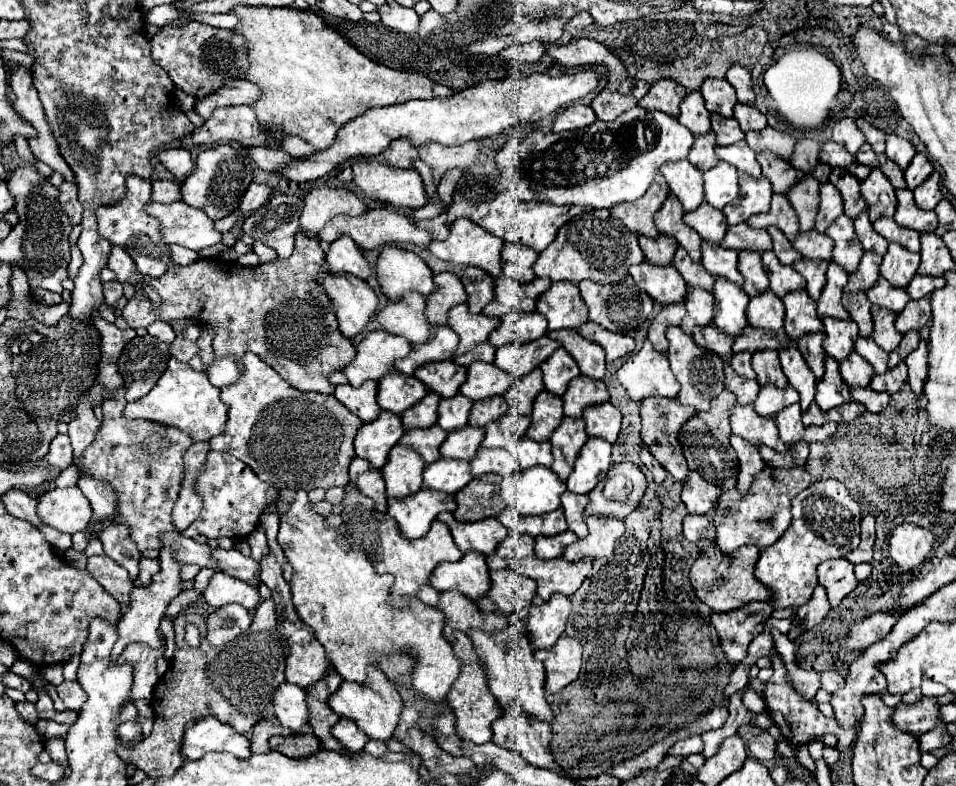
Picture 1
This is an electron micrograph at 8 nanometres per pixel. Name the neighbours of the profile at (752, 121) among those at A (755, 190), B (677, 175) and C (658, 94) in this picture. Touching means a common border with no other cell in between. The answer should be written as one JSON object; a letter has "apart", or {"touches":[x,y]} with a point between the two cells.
{"A":"apart","B":"apart","C":"apart"}

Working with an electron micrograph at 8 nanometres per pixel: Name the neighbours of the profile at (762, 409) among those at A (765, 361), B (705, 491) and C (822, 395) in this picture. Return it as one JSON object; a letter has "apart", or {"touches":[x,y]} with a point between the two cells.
{"A":{"touches":[775,386]},"B":"apart","C":"apart"}

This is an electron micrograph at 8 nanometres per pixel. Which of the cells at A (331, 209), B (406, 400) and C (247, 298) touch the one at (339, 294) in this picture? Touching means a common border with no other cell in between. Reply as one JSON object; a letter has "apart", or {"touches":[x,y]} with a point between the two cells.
{"A":"apart","B":"apart","C":{"touches":[332,305]}}

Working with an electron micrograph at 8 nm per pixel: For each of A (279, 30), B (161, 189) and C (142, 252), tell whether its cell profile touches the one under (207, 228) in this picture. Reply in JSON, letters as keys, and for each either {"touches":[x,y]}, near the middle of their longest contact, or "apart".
{"A":"apart","B":{"touches":[166,203]},"C":{"touches":[159,223]}}

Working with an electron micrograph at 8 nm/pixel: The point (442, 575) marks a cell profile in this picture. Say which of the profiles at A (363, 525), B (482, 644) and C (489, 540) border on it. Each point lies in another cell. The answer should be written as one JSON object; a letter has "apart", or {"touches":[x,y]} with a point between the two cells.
{"A":{"touches":[440,564]},"B":"apart","C":{"touches":[476,552]}}

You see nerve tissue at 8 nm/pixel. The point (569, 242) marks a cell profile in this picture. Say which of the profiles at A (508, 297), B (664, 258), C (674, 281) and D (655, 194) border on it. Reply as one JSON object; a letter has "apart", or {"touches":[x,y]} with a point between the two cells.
{"A":{"touches":[544,277]},"B":{"touches":[641,248]},"C":{"touches":[634,265]},"D":{"touches":[622,223]}}

